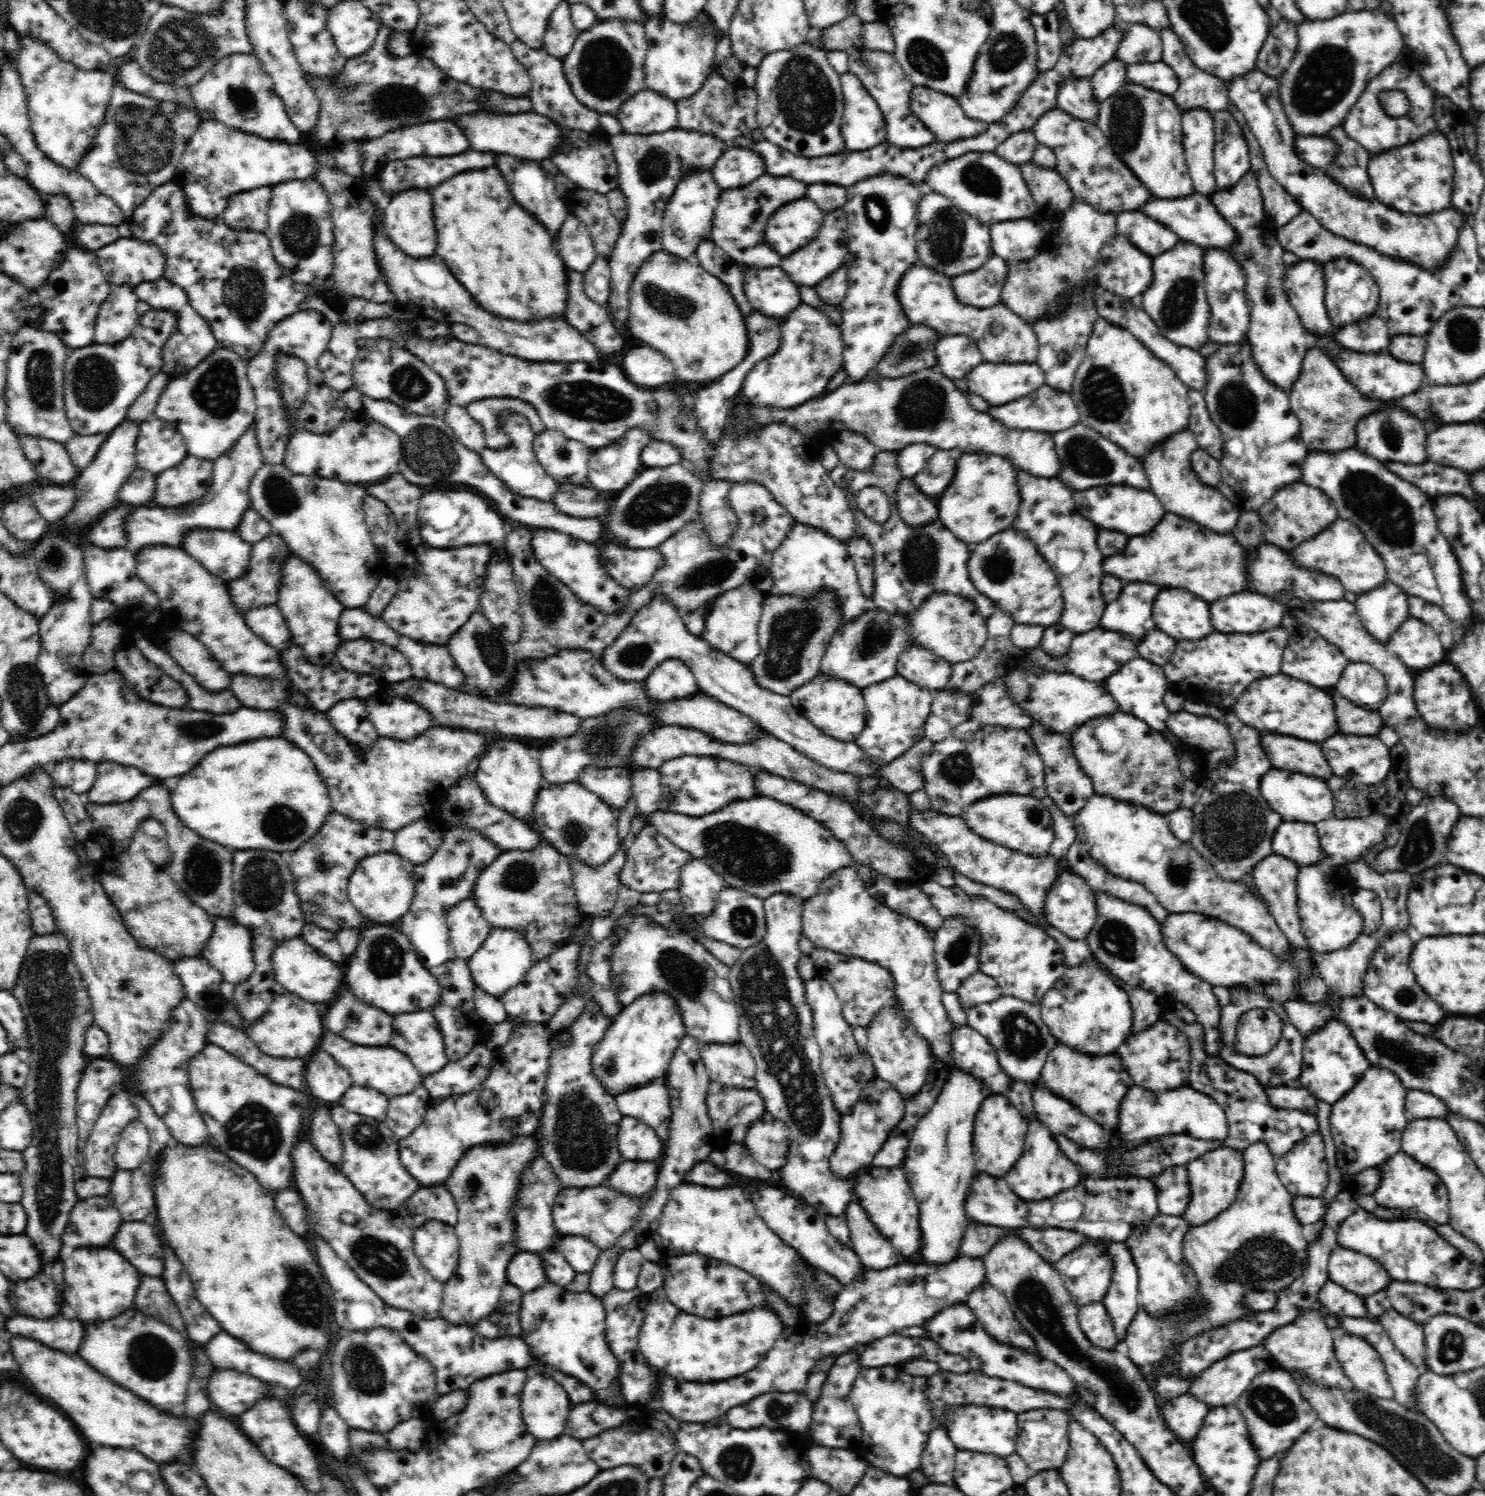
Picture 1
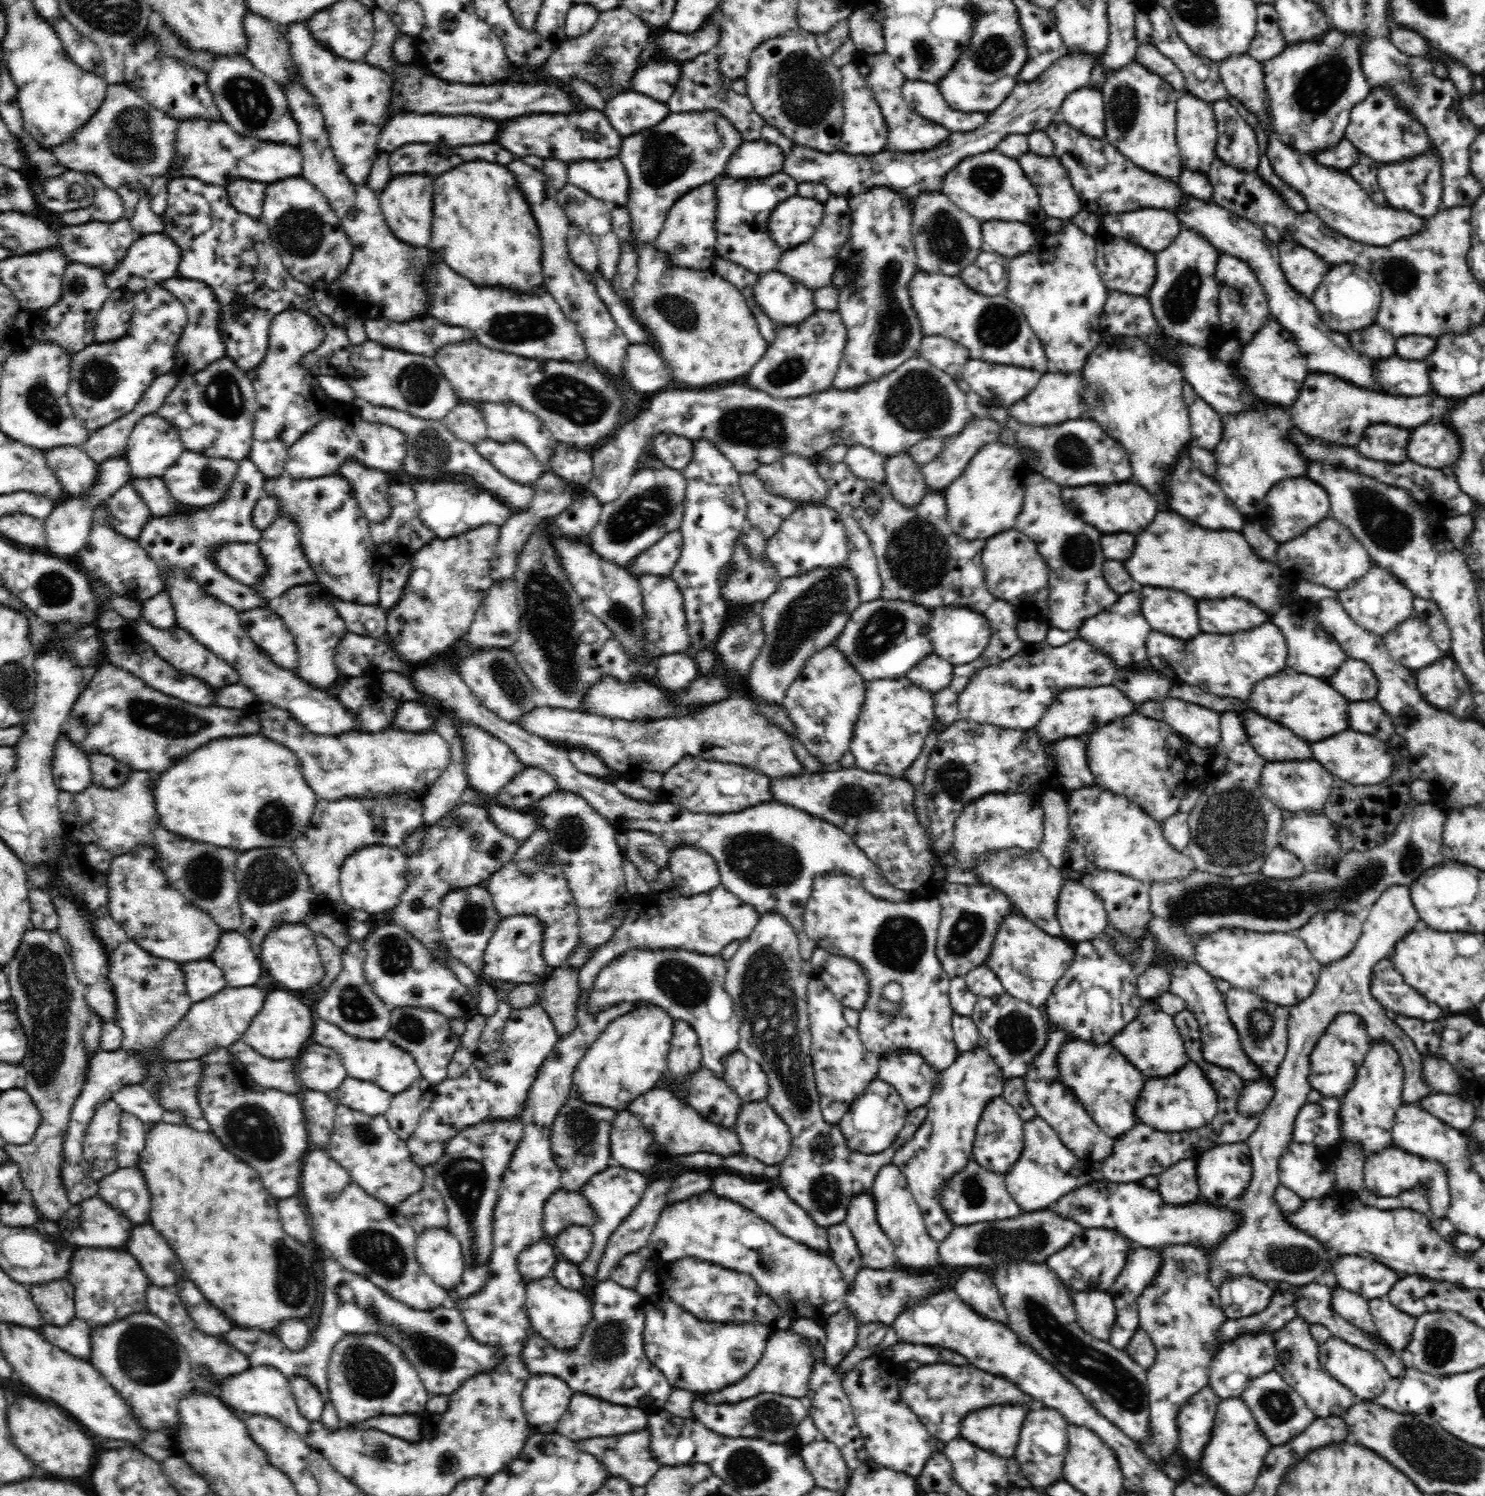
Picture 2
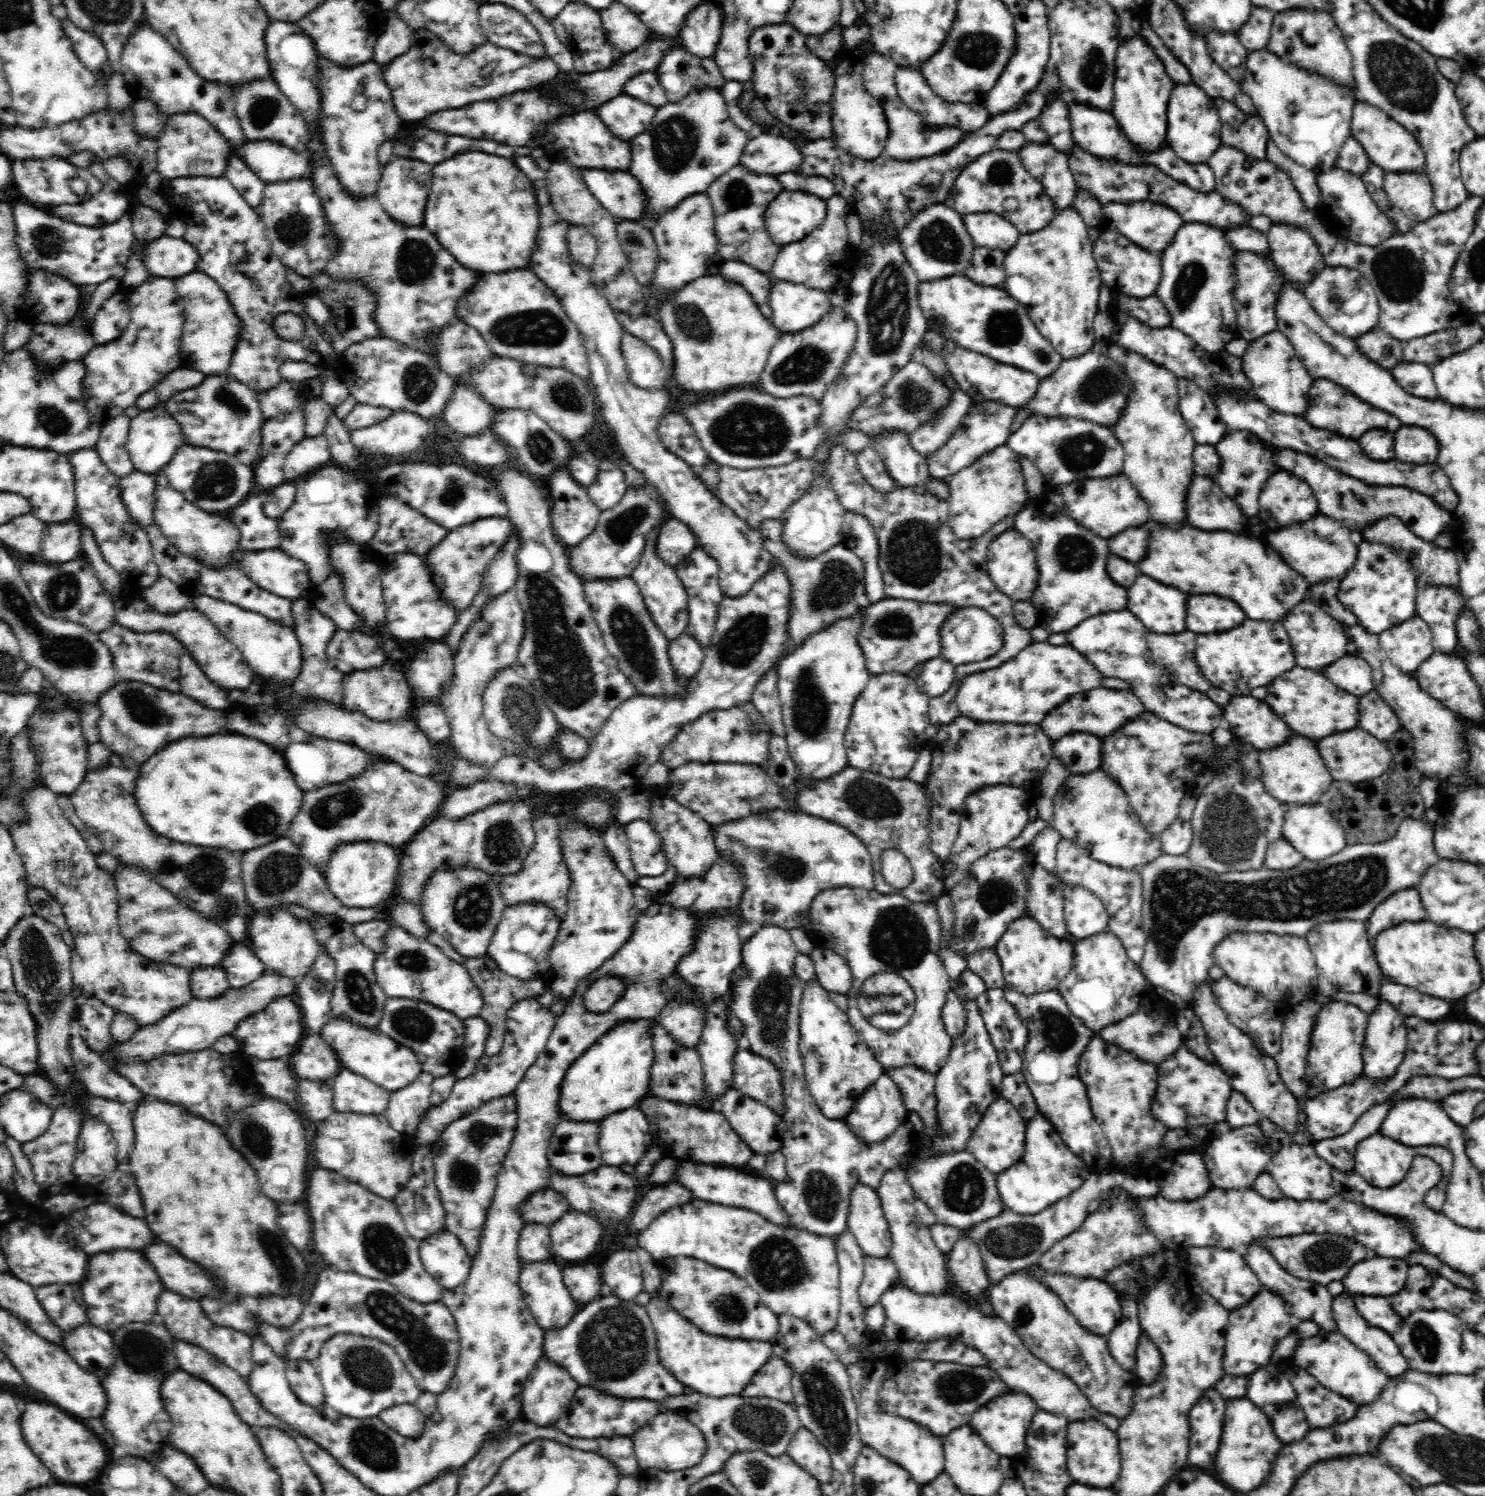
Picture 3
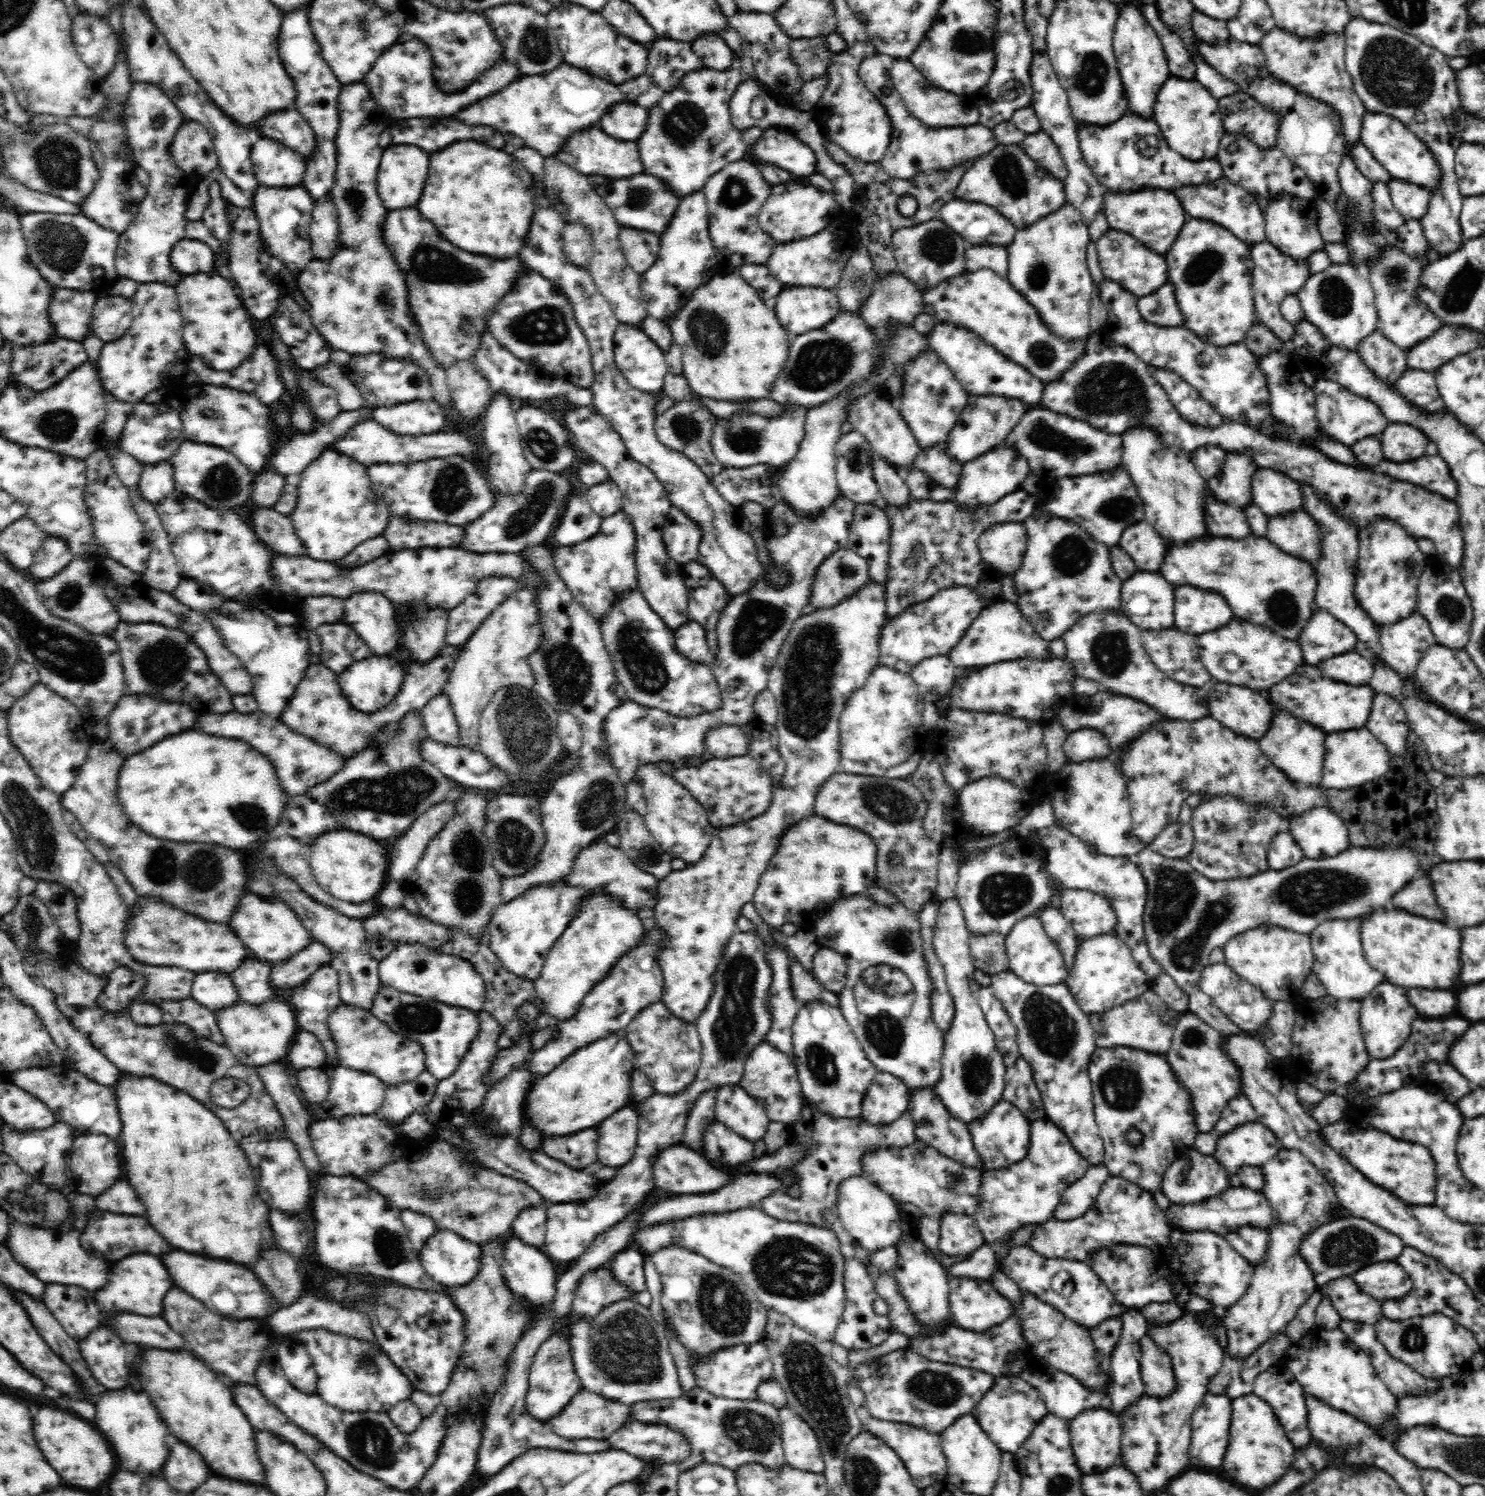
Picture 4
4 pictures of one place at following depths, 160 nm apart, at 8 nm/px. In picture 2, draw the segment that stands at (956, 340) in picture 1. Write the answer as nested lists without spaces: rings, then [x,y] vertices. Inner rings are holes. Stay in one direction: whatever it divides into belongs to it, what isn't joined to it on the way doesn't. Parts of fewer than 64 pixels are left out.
[[[943,336],[923,337],[918,355],[952,377],[961,372],[965,362],[972,359],[966,346]]]

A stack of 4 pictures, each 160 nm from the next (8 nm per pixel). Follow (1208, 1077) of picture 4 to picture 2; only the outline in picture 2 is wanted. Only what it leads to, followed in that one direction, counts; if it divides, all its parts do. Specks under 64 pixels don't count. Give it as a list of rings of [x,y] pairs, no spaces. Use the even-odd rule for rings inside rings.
[[[1190,1061],[1174,1075],[1146,1080],[1134,1104],[1134,1115],[1136,1124],[1142,1123],[1162,1132],[1206,1130],[1218,1112],[1217,1102],[1214,1087],[1203,1071]]]

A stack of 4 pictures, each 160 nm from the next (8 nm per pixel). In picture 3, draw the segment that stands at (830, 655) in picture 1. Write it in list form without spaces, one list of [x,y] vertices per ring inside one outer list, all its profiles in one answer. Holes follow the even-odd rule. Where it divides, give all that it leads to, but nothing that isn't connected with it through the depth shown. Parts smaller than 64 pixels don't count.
[[[884,598],[862,607],[862,626],[856,641],[864,653],[866,668],[874,675],[897,672],[907,674],[917,664],[940,657],[940,626],[956,607],[946,603],[918,603],[915,600]]]

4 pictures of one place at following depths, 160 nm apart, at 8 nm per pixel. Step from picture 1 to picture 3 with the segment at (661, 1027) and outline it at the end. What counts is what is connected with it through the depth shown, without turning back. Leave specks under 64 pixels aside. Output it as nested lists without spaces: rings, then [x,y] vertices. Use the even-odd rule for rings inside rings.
[[[638,1018],[638,1020],[622,1020],[615,1024],[601,1036],[586,1052],[584,1052],[581,1058],[578,1058],[566,1072],[564,1080],[562,1081],[562,1086],[560,1089],[560,1098],[559,1098],[559,1107],[563,1114],[567,1114],[570,1118],[573,1118],[576,1122],[600,1122],[604,1117],[607,1117],[609,1114],[617,1113],[634,1106],[637,1106],[644,1097],[650,1094],[649,1084],[651,1082],[652,1066],[656,1060],[656,1054],[653,1052],[653,1028],[655,1024],[658,1023],[656,1018]]]

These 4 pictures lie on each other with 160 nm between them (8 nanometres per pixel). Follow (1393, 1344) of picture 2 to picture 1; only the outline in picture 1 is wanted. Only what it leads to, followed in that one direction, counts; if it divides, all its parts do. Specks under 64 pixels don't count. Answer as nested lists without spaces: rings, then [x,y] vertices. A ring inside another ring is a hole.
[[[1396,1309],[1387,1310],[1380,1322],[1388,1330],[1396,1348],[1418,1367],[1421,1372],[1430,1371],[1425,1358],[1425,1336],[1422,1323],[1402,1316]]]

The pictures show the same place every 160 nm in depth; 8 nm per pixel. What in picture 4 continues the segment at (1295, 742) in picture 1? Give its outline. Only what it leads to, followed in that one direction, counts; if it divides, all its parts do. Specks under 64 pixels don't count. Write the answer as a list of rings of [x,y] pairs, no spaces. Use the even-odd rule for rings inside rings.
[[[1214,682],[1208,697],[1209,716],[1219,721],[1225,728],[1239,735],[1259,741],[1272,728],[1274,707],[1269,699],[1263,698],[1259,692],[1248,687]]]

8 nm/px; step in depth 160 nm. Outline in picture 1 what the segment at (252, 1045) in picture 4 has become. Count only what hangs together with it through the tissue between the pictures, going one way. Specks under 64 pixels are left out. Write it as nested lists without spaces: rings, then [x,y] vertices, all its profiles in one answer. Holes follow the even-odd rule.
[[[296,994],[281,995],[274,998],[266,1014],[254,1021],[245,1031],[265,1054],[279,1058],[302,1059],[310,1052],[314,1052],[314,1048],[318,1046],[318,1042],[324,1034],[322,1016],[320,1016],[318,1008],[322,1007],[310,1004],[302,998],[298,998]]]

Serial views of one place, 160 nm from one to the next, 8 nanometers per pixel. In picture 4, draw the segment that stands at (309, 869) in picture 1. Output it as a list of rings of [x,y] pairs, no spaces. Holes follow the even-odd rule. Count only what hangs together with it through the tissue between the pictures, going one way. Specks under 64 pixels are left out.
[[[420,711],[405,714],[400,724],[400,731],[387,745],[359,751],[347,760],[345,767],[339,773],[332,775],[332,778],[326,782],[312,786],[304,794],[288,798],[287,805],[282,809],[281,814],[281,823],[286,827],[286,832],[308,847],[320,835],[333,830],[352,830],[377,841],[403,835],[418,816],[424,814],[432,805],[444,801],[444,796],[453,787],[458,787],[458,784],[440,773],[436,766],[424,761],[418,755],[420,740],[426,737]]]

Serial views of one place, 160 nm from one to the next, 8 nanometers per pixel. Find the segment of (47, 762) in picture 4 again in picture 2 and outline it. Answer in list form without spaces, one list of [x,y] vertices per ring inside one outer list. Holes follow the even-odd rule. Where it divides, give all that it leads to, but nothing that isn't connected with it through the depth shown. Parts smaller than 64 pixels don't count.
[[[64,735],[55,742],[52,759],[54,782],[61,791],[79,793],[93,785],[88,754],[78,749]]]

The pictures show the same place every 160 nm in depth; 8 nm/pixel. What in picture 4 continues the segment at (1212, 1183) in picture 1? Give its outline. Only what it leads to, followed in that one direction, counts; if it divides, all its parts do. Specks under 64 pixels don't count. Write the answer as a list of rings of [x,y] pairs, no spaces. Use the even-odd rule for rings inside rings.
[[[1256,1120],[1220,1134],[1212,1156],[1228,1171],[1233,1184],[1239,1185],[1236,1174],[1242,1167],[1261,1167],[1272,1160],[1282,1147],[1277,1136]]]

